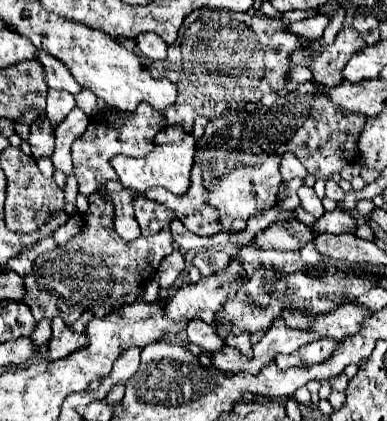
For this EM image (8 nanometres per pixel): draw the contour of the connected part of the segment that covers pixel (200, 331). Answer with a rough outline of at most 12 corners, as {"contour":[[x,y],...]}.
{"contour":[[192,320],[186,332],[204,352],[224,346],[216,330],[202,320]]}

